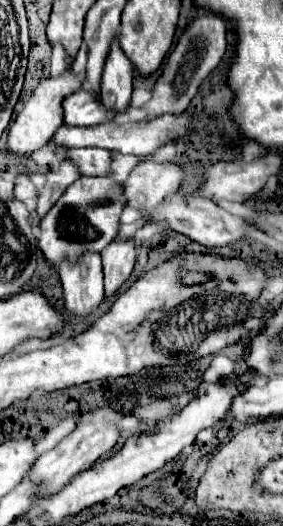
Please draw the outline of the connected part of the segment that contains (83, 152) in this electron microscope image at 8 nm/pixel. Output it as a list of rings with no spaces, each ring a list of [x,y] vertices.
[[[55,148],[65,152],[67,160],[77,164],[81,176],[105,176],[111,164],[111,152],[103,148]]]

